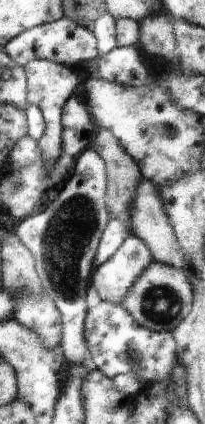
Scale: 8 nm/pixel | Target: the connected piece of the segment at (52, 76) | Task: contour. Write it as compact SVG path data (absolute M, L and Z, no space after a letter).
M34 60L25 68L29 75L29 101L42 109L47 121L47 132L40 145L46 149L46 157L60 157L64 154L65 107L74 93L80 90L85 77L80 69L50 60Z

